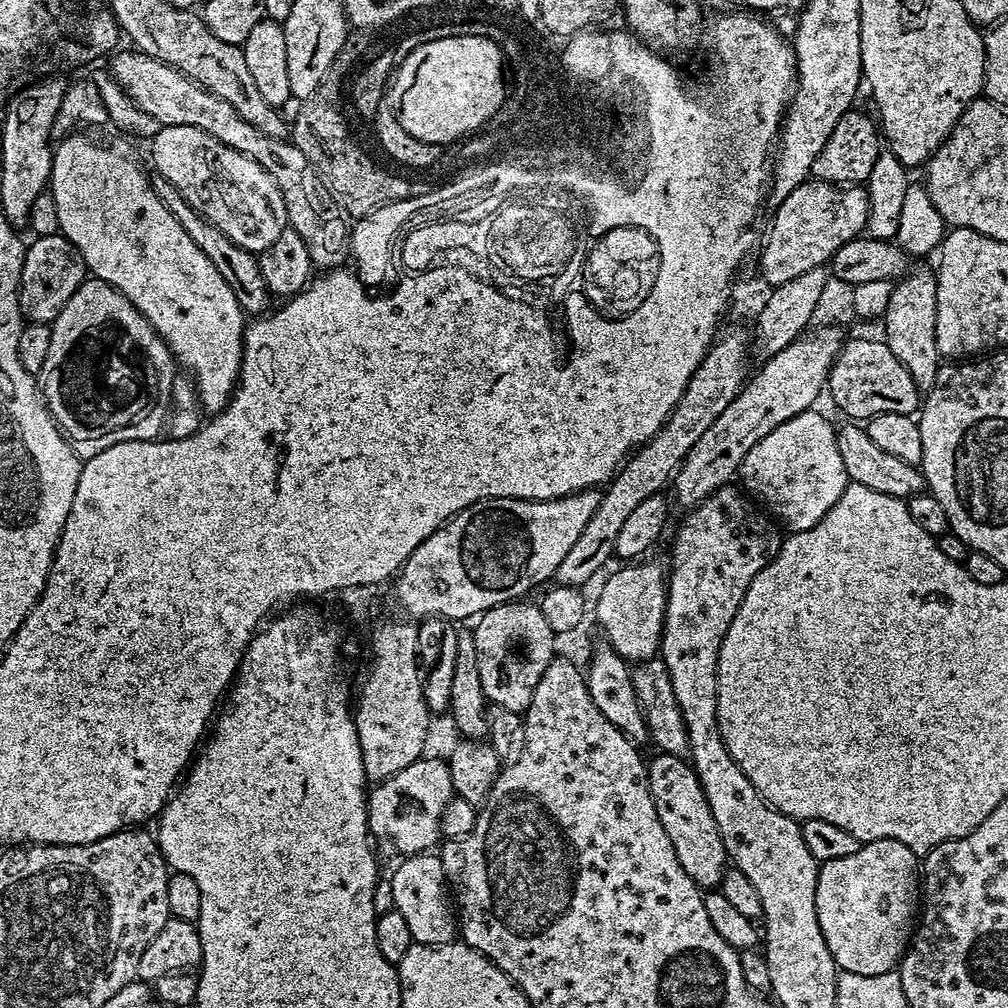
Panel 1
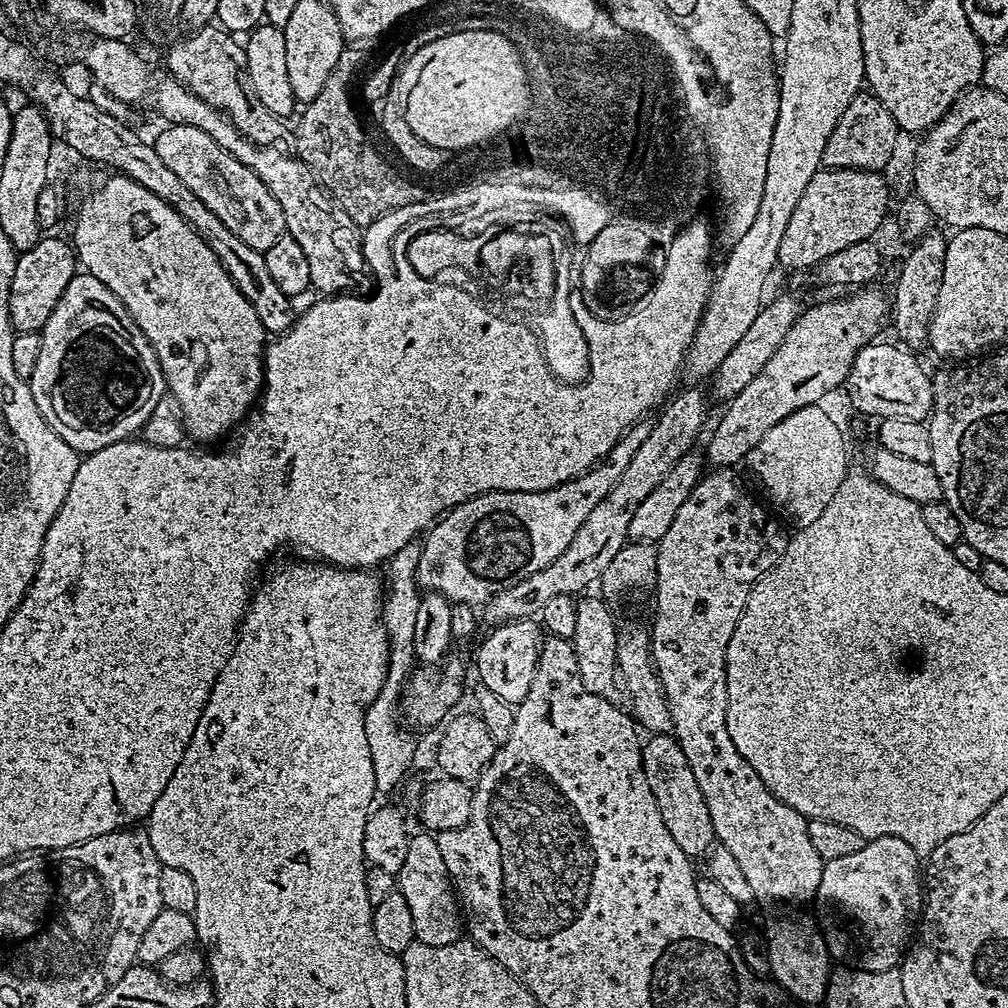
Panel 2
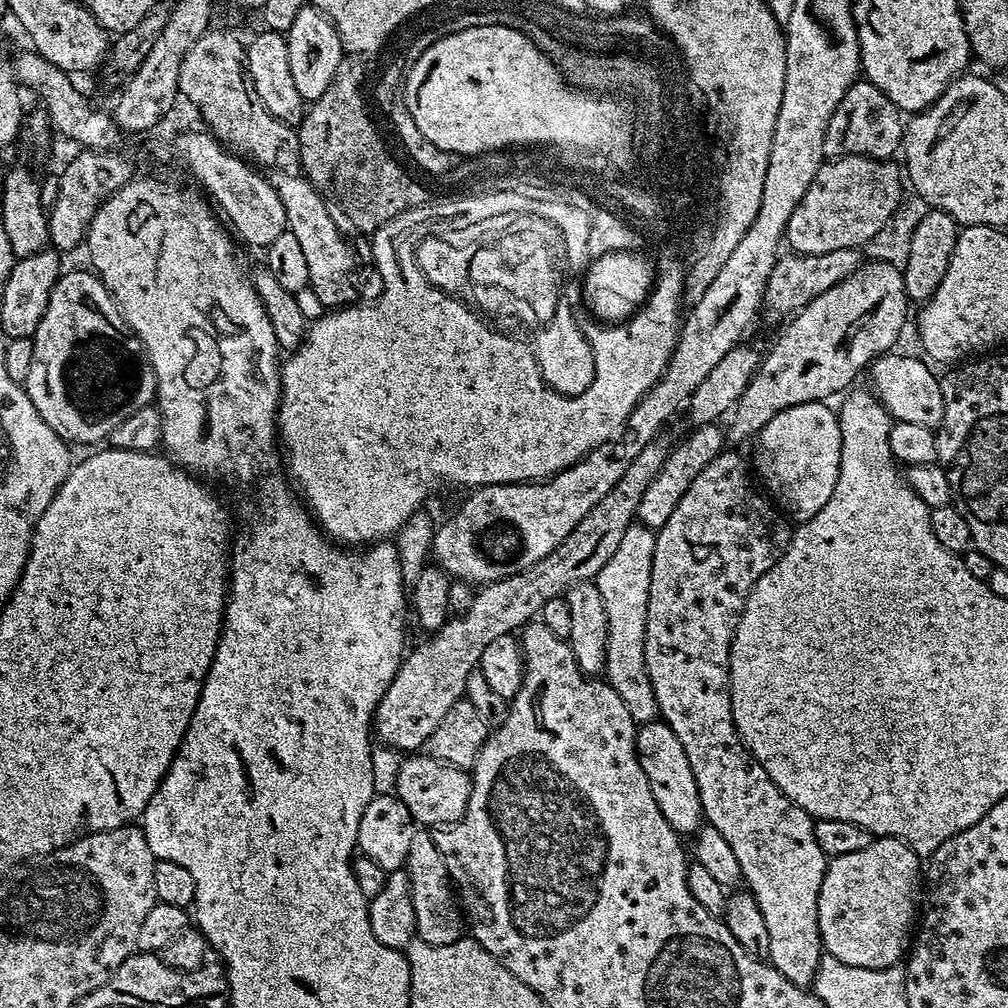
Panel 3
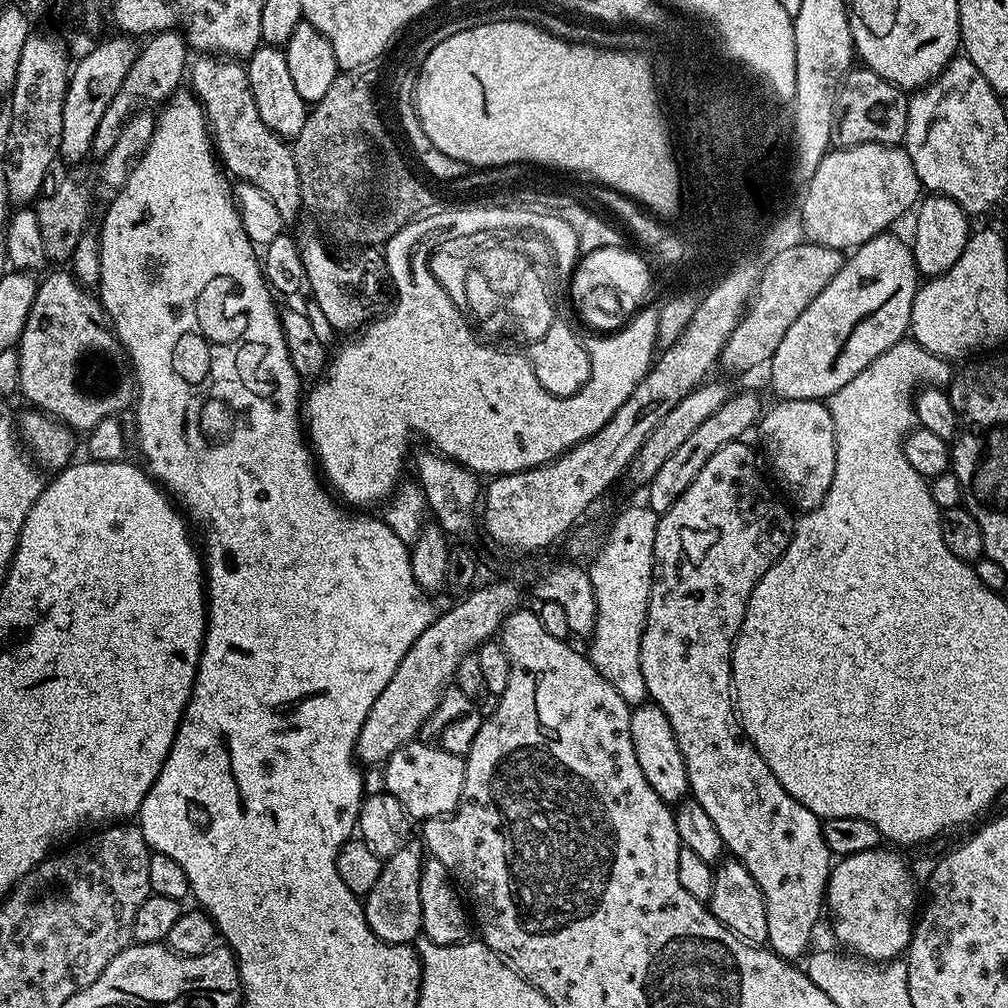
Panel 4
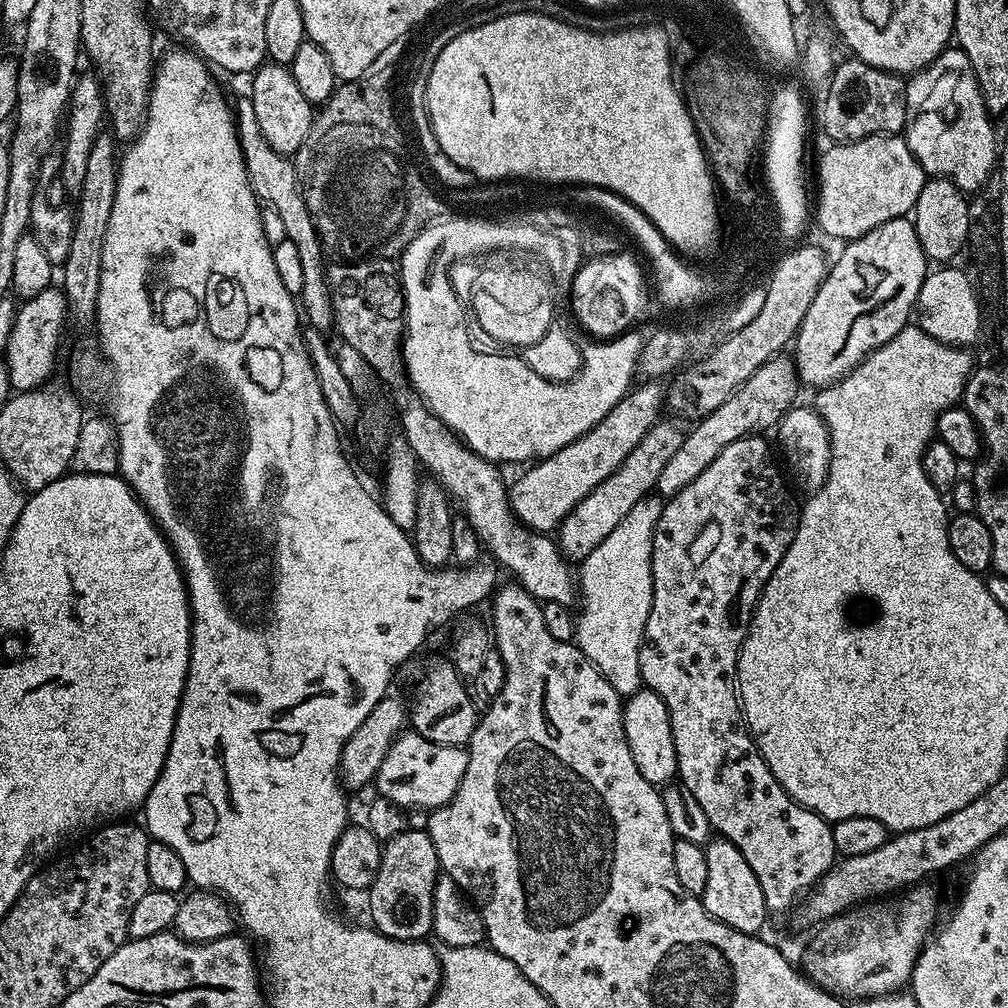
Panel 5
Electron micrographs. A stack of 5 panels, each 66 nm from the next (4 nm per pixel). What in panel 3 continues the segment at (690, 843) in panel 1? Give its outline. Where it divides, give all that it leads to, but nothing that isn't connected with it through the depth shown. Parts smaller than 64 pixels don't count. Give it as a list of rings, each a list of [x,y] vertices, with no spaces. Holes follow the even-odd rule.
[[[659,718],[639,725],[636,729],[636,757],[642,766],[642,774],[646,774],[650,794],[654,794],[658,810],[662,810],[662,818],[666,818],[666,822],[670,822],[672,829],[681,837],[691,837],[705,823],[704,811],[698,782],[694,782],[694,770],[690,770],[690,758],[686,758],[686,750],[682,750],[678,734],[674,734],[674,730],[670,730],[670,726]]]

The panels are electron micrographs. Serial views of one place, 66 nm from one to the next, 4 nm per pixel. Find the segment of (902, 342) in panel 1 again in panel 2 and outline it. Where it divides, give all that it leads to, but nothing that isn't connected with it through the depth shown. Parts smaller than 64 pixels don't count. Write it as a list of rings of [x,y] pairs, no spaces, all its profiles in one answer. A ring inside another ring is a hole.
[[[937,230],[928,231],[908,252],[904,265],[900,268],[900,277],[896,280],[896,289],[890,292],[890,324],[896,327],[909,349],[925,347],[928,344],[928,331],[934,310],[938,306],[938,290],[942,287],[942,270],[946,270],[946,250],[949,237]]]

